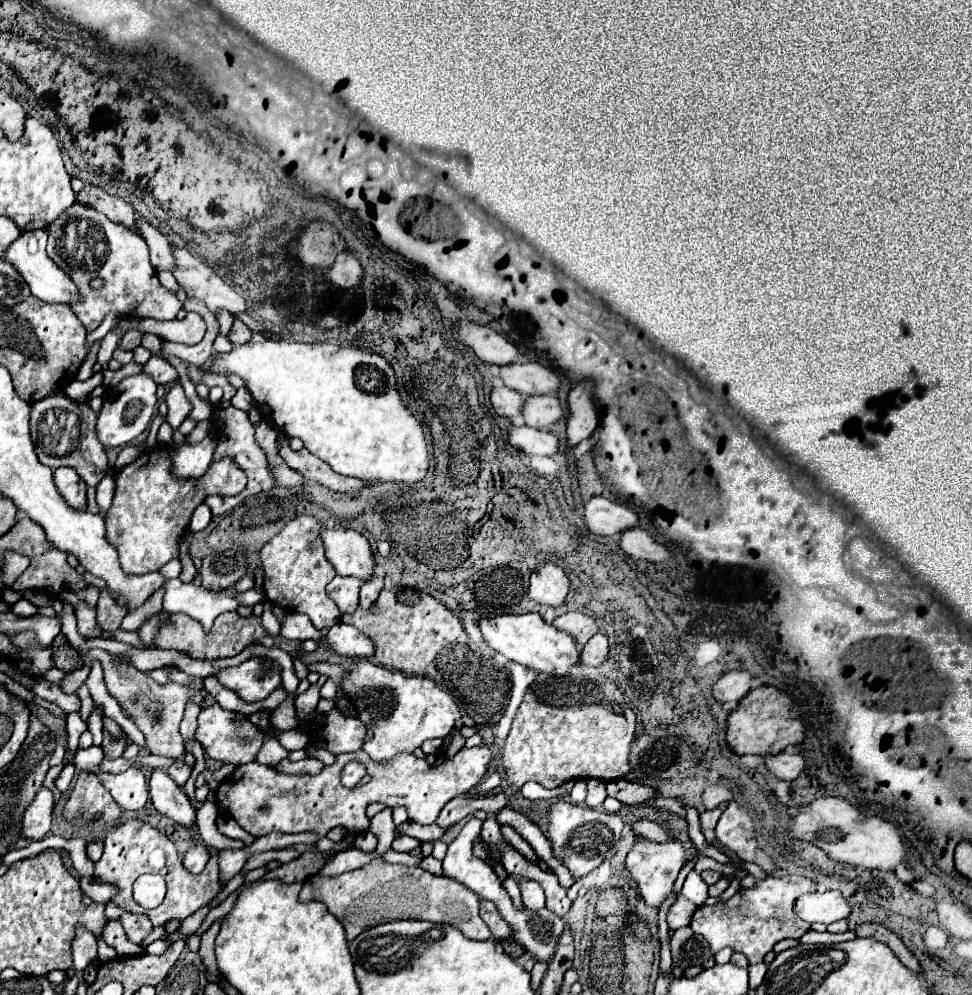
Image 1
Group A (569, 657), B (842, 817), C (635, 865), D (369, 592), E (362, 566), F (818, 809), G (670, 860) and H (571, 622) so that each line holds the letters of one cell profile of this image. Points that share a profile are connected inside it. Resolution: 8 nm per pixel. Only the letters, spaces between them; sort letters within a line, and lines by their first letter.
A
B F
C G
D
E
H

